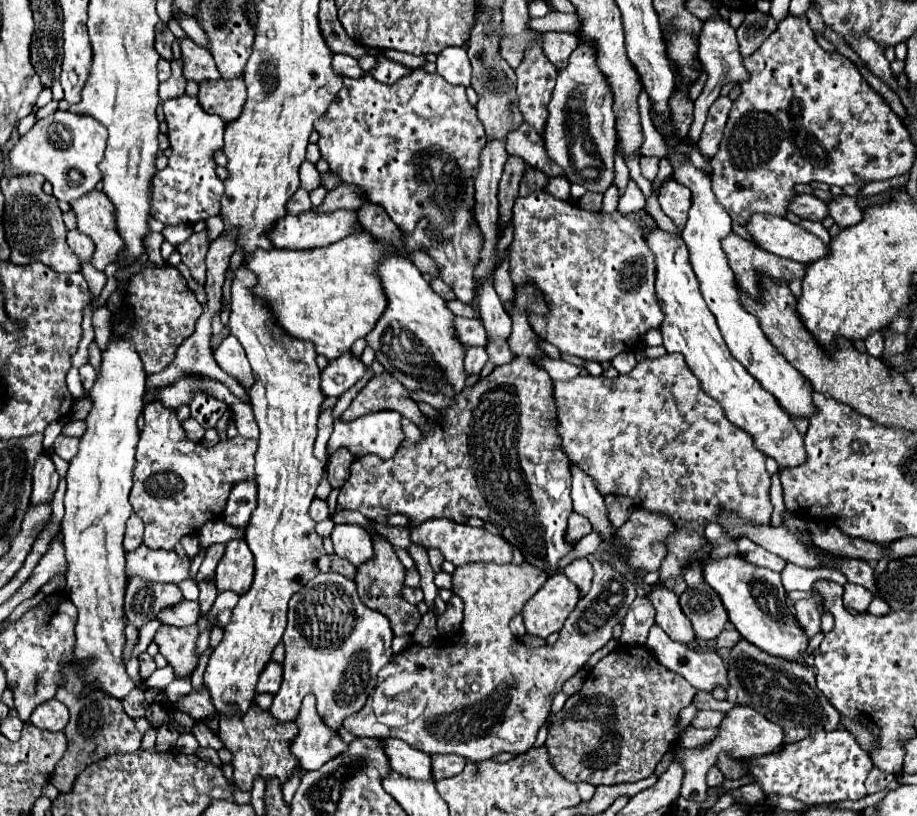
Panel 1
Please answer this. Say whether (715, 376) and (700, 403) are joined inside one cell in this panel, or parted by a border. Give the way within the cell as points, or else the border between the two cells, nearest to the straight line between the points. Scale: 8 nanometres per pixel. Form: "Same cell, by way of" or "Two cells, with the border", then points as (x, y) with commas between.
Two cells, with the border (689, 367), (693, 375), (699, 379), (701, 391), (704, 391), (709, 397), (719, 402), (719, 405), (721, 405), (725, 412), (725, 417)

